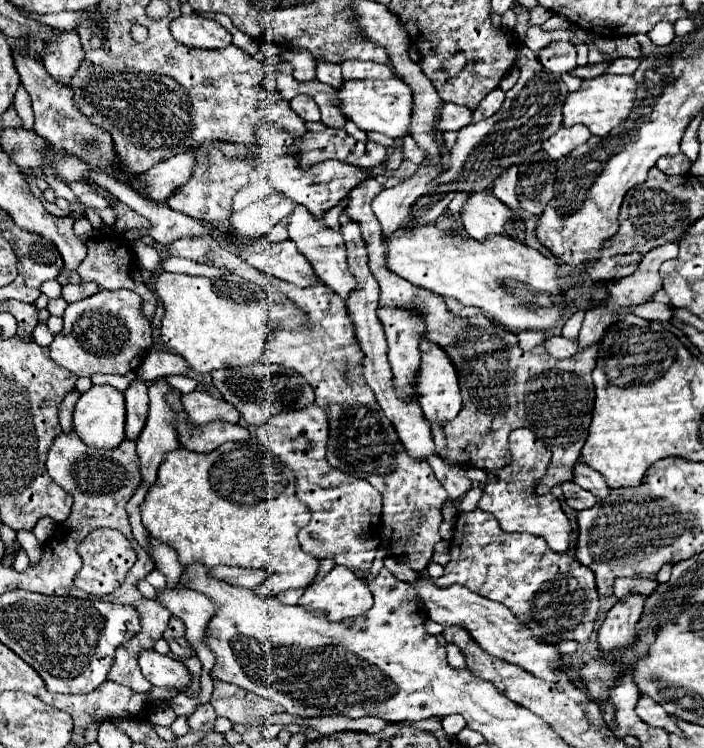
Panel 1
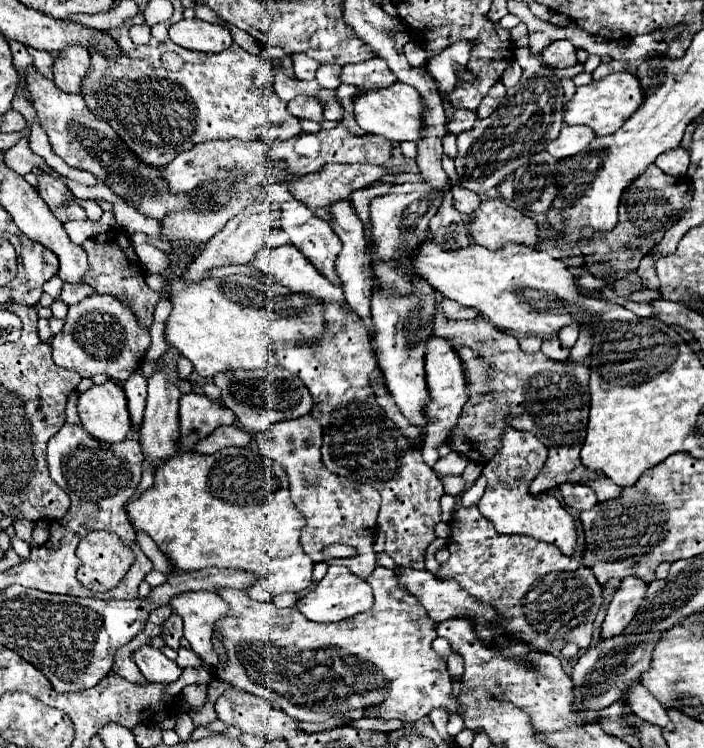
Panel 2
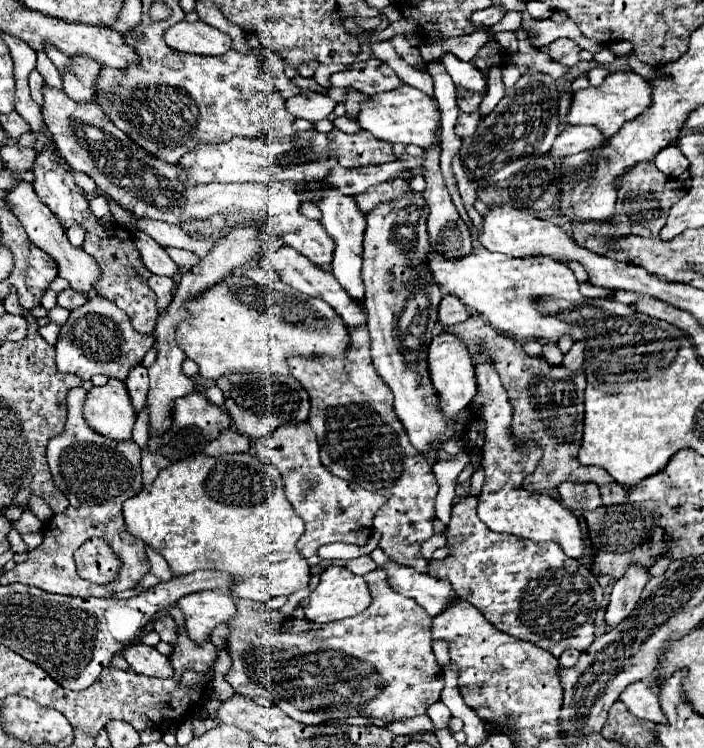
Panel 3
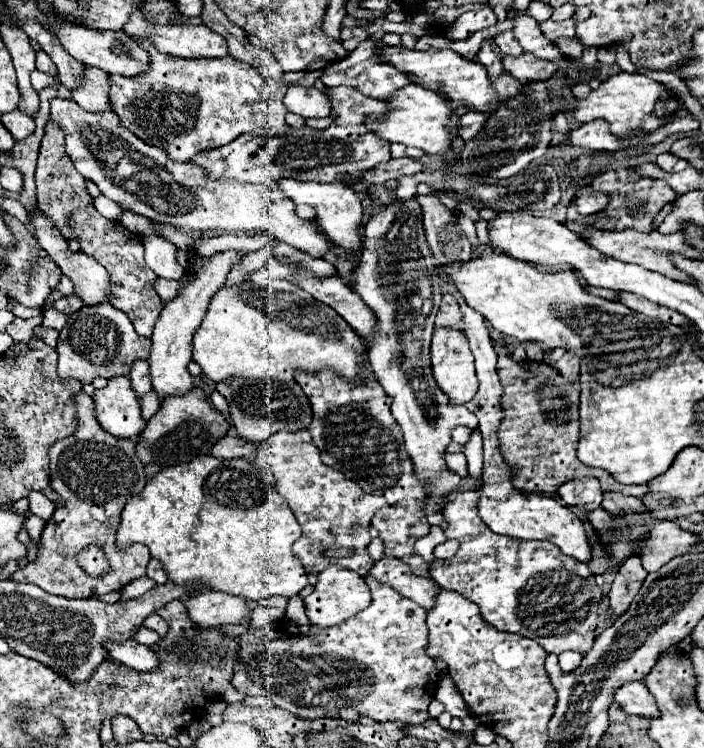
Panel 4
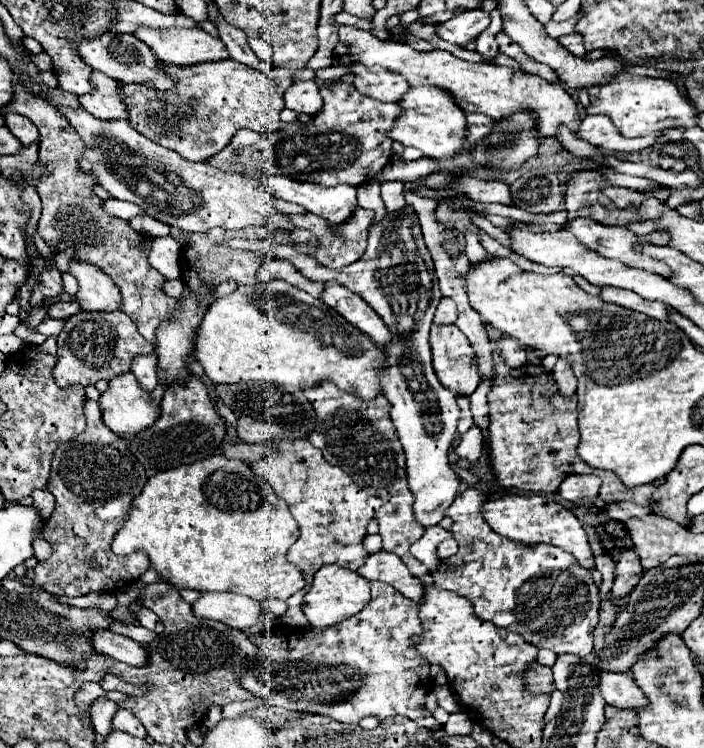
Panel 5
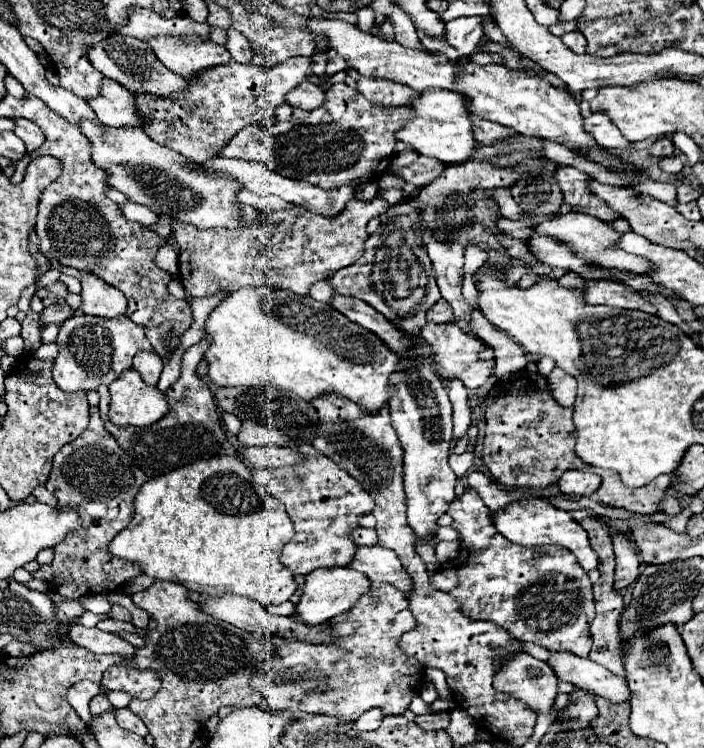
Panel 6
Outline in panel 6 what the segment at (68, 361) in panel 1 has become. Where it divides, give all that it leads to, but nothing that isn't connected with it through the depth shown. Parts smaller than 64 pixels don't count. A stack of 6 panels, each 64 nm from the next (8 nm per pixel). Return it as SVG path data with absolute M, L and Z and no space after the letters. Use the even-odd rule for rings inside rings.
M76 314L68 318L58 332L56 340L60 352L54 360L52 376L54 382L64 392L78 392L78 390L98 390L100 384L110 386L124 370L132 368L132 358L140 350L152 350L144 328L134 324L130 318L124 320L100 320L98 316Z

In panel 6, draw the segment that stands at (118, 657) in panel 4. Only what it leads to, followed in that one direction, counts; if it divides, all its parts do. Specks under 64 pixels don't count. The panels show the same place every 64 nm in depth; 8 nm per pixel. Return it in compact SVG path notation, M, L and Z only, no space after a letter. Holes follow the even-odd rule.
M76 624L68 630L68 636L72 642L76 642L82 648L88 648L94 654L126 654L126 658L130 658L132 652L136 650L120 636L110 632L100 632L98 628L84 628Z

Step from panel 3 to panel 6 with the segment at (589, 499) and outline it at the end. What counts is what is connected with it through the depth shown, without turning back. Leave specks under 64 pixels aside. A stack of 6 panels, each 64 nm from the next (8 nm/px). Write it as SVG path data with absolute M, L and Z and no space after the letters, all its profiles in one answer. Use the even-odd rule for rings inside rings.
M568 470L558 482L562 494L578 494L578 496L590 496L600 488L600 476L580 472L580 470Z

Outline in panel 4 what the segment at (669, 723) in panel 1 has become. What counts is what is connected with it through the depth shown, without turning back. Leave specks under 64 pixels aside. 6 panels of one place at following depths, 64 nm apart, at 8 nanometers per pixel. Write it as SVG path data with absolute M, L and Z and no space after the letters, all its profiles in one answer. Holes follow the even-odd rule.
M638 680L626 682L620 688L616 688L614 702L620 704L620 708L626 714L636 714L636 716L644 716L644 718L658 716L656 702L652 700L652 694Z

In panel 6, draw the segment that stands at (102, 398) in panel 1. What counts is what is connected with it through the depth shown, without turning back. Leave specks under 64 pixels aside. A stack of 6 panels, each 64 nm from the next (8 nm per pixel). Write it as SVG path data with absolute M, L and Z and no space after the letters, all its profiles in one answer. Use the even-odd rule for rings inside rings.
M130 368L110 386L110 420L114 424L150 426L168 412L168 400L156 386L144 384L142 376Z

